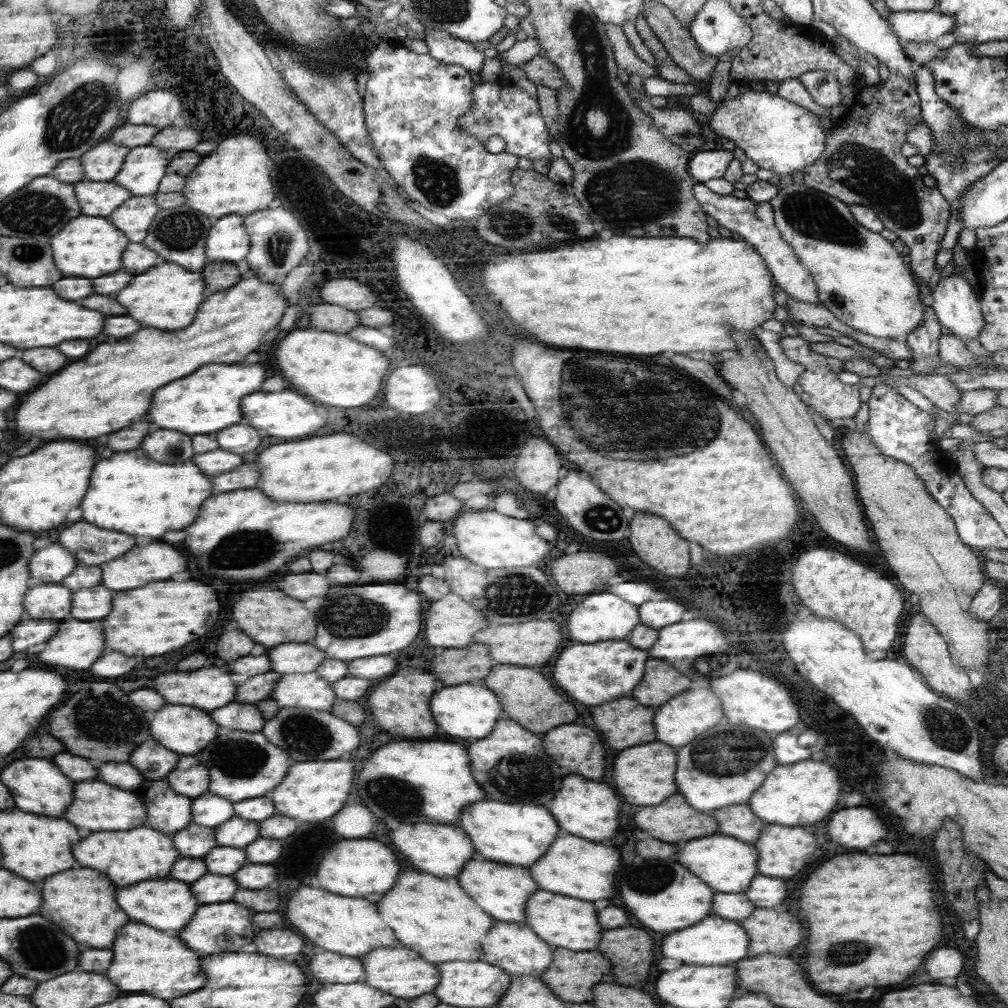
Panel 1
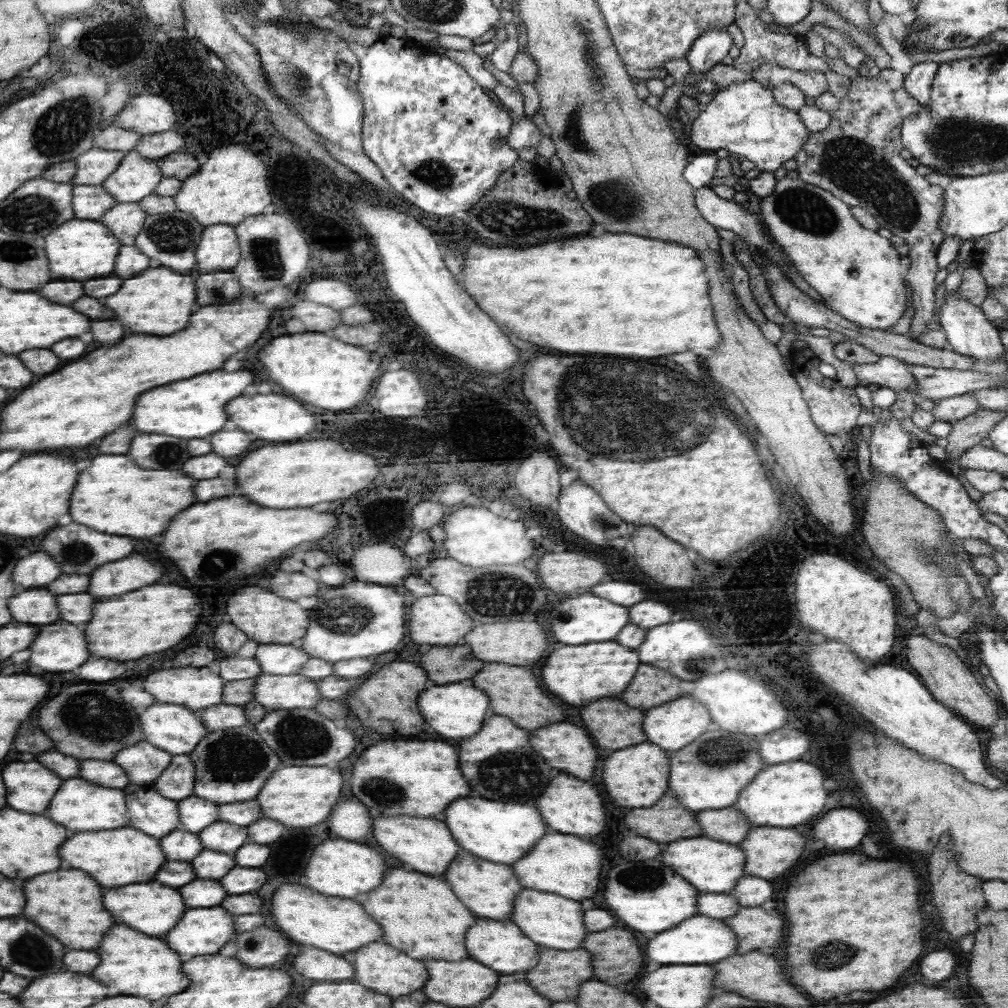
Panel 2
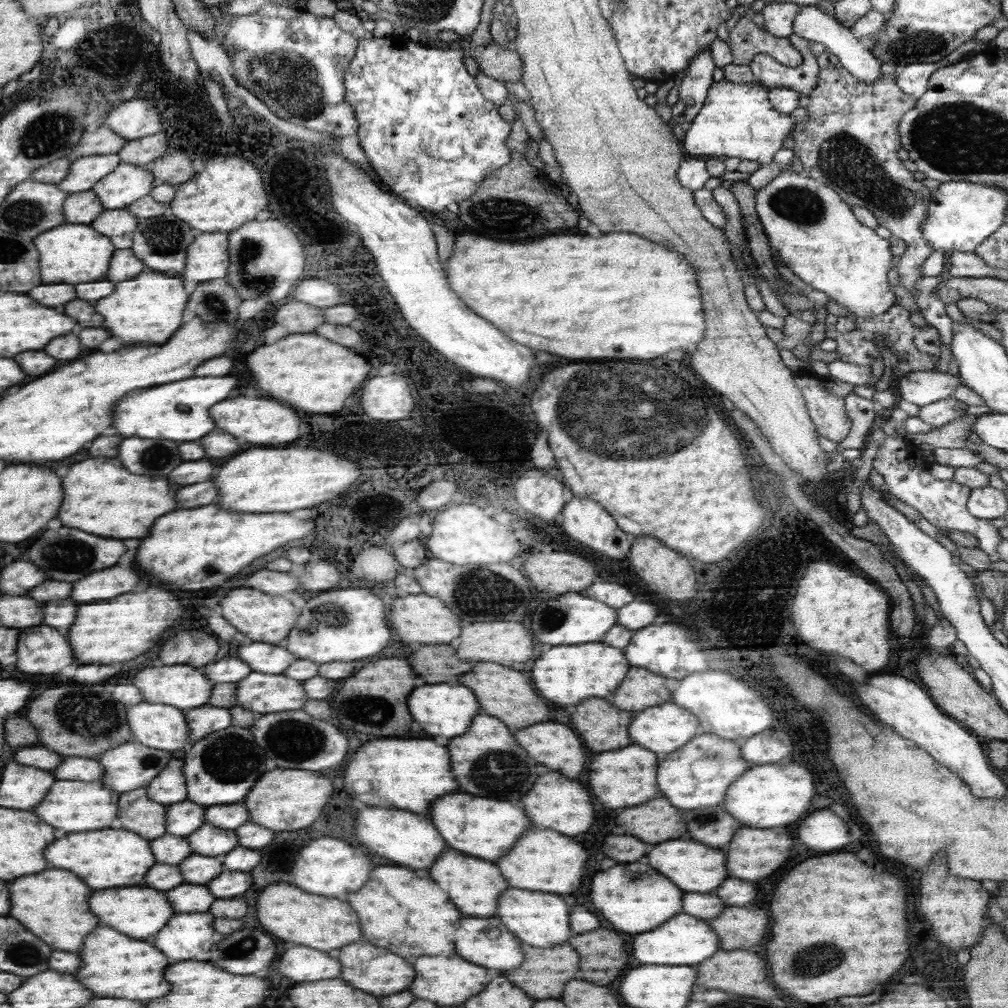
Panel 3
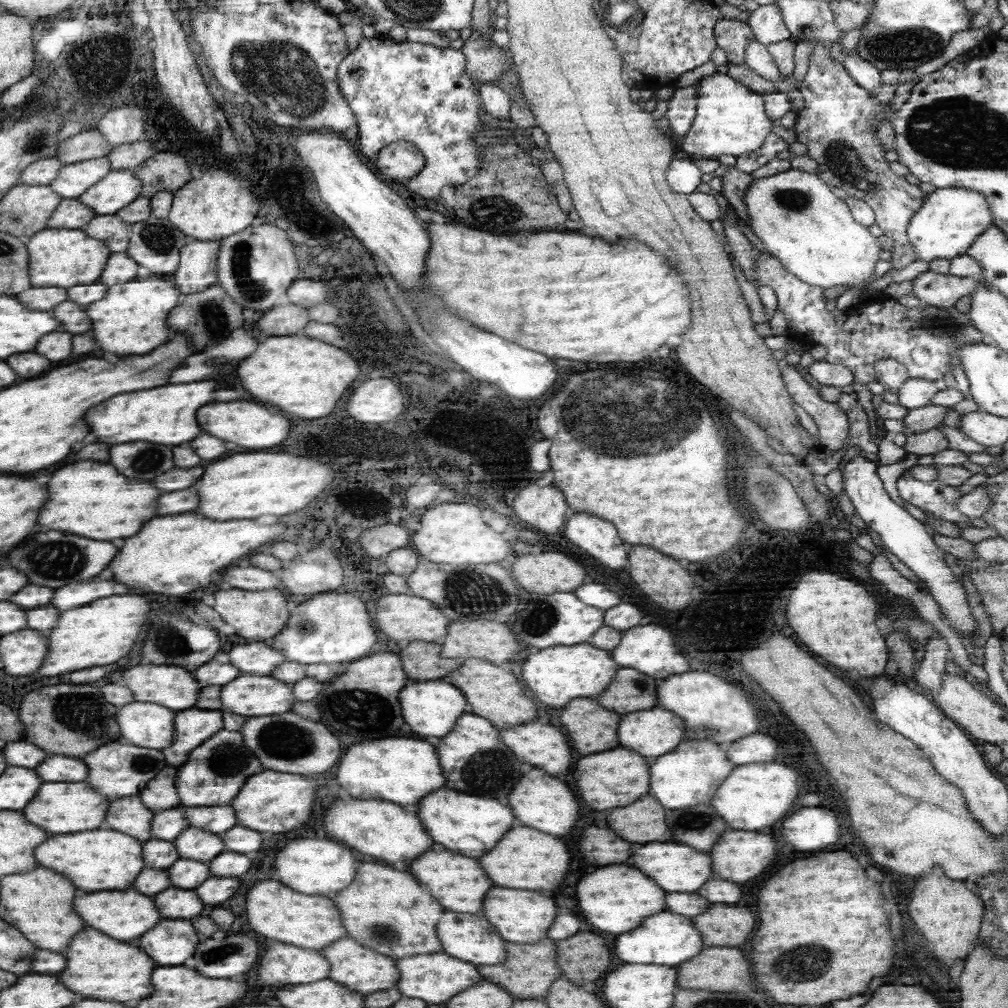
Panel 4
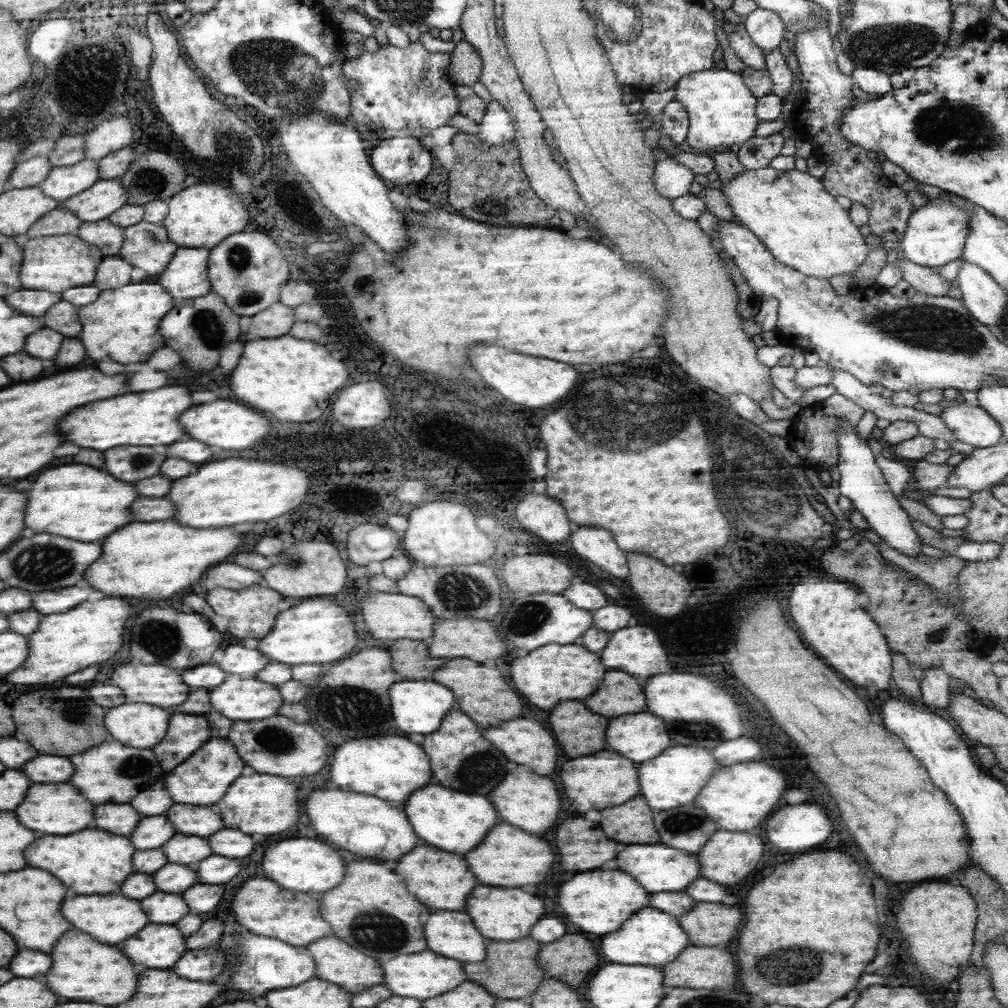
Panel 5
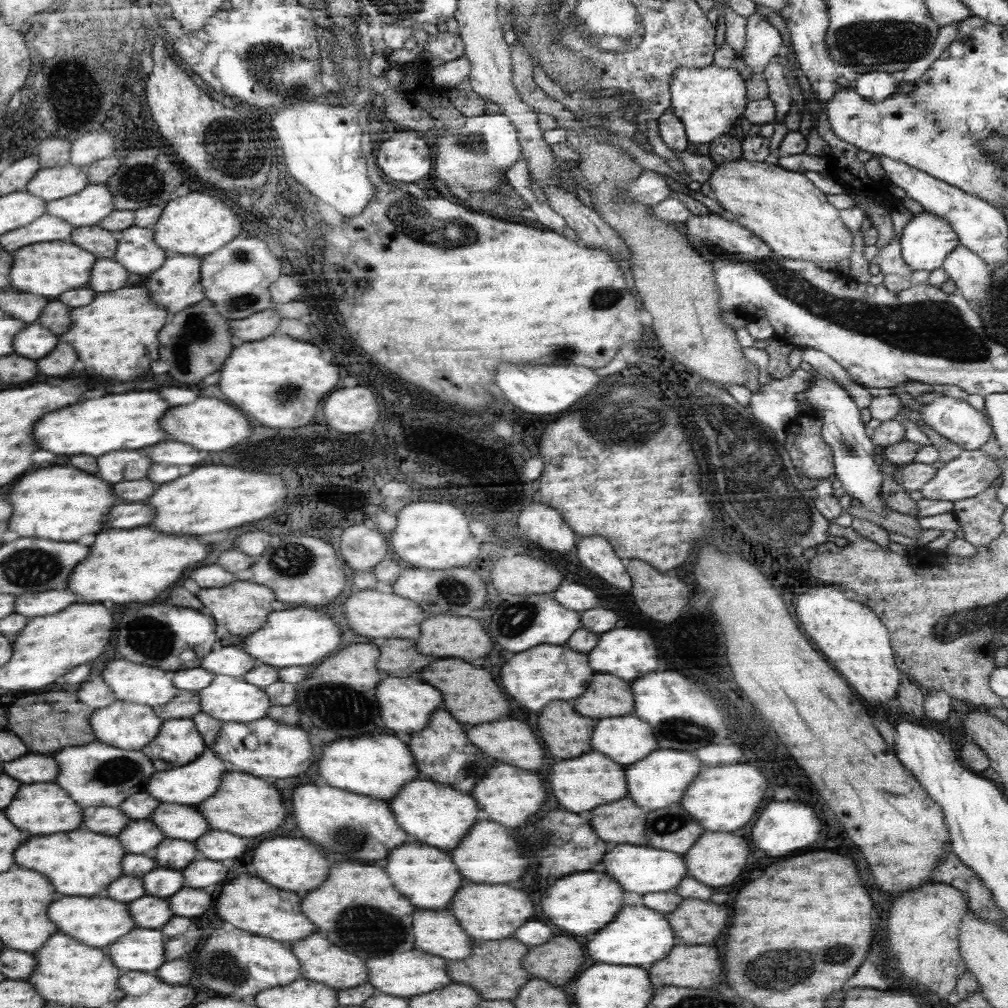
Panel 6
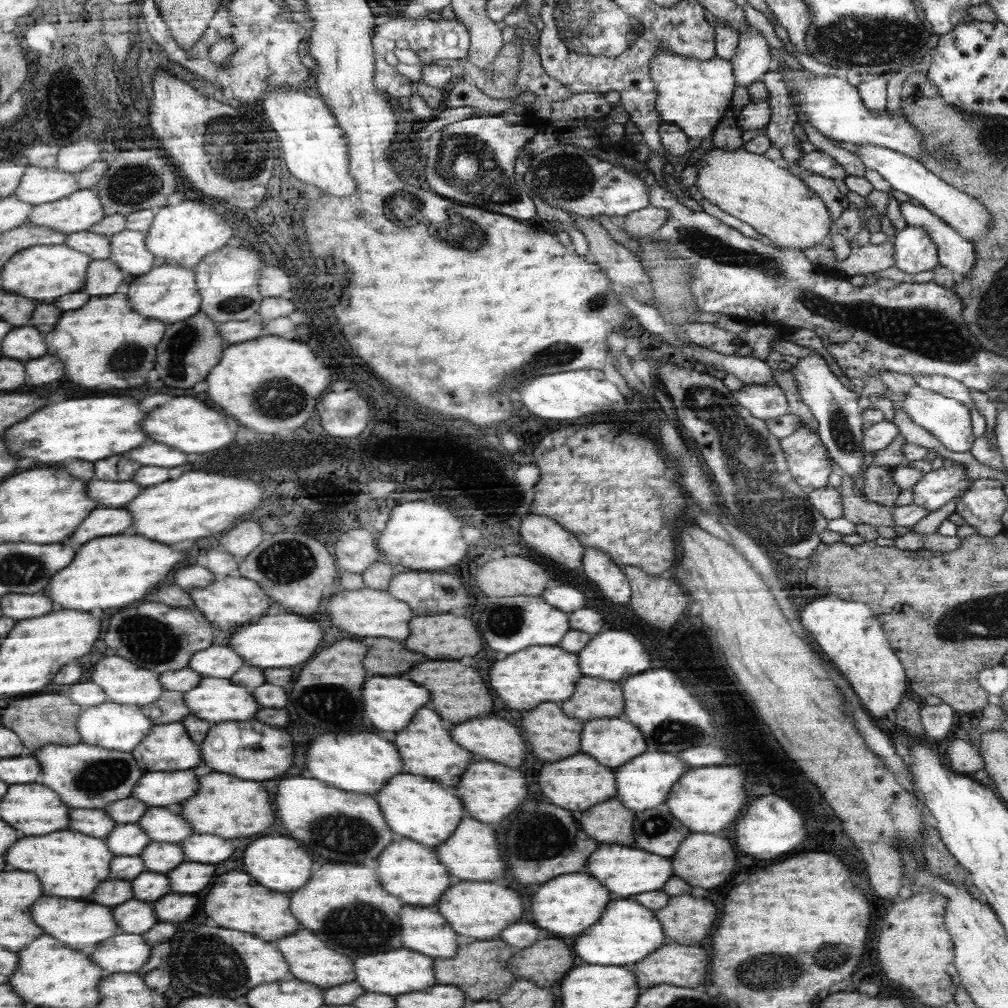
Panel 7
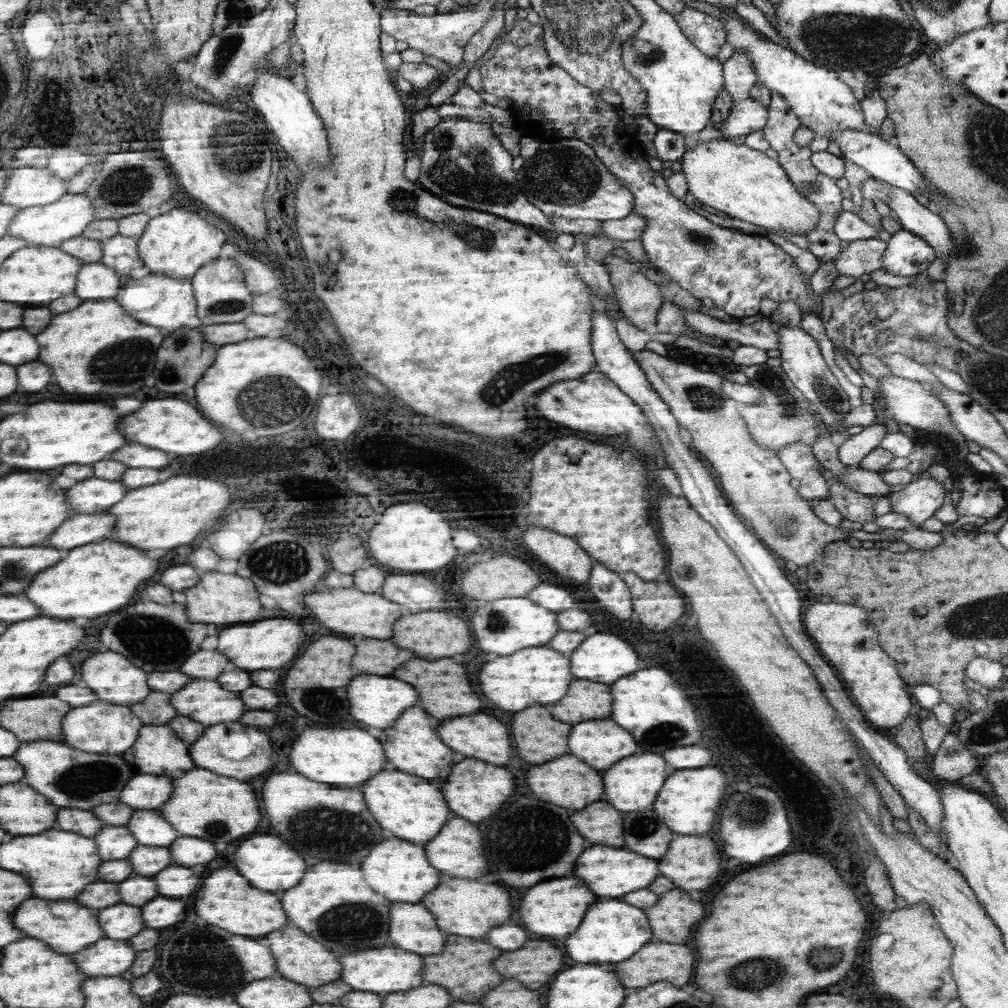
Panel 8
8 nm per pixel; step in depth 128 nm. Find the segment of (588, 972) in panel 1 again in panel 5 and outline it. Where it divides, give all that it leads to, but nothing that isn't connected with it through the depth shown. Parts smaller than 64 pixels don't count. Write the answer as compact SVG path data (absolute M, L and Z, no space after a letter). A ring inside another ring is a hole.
M516 940L516 942L492 942L492 956L488 956L488 960L482 960L480 964L464 964L464 968L468 970L468 980L482 984L484 989L494 993L496 998L519 1000L527 999L542 984L546 976L546 969L536 960L536 954L540 950L540 942L538 940Z

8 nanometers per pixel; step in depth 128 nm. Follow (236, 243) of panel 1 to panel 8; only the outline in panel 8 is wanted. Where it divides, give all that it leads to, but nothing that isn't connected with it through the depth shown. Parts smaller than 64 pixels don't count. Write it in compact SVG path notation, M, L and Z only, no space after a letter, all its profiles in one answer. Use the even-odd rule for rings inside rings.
M150 272L140 279L128 281L120 294L116 295L114 299L119 304L124 304L127 312L136 320L159 328L165 336L174 332L176 328L199 328L204 325L202 318L199 316L194 285L188 278L178 280L174 276Z

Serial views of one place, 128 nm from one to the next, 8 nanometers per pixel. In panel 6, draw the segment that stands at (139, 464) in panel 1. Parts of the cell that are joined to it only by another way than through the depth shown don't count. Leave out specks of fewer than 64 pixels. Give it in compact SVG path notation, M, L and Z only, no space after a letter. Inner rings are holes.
M48 466L18 480L12 494L16 516L12 516L12 532L20 538L48 538L74 542L84 534L102 530L108 510L118 504L110 492L110 484L72 466ZM62 528L62 530L60 530Z

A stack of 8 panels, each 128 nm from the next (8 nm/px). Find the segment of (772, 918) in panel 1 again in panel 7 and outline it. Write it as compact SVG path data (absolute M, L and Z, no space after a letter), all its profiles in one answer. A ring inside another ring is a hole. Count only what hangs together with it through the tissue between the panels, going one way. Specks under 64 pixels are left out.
M684 893L668 899L668 906L658 910L656 916L664 920L668 940L694 946L710 934L716 920L716 906L708 900Z

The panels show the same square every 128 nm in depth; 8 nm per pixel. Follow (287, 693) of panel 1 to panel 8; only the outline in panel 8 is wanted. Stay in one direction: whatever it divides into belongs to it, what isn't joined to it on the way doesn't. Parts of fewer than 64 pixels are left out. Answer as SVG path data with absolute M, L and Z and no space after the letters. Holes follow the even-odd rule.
M192 680L171 696L178 715L187 716L205 727L235 723L246 710L236 692L224 690L214 680Z

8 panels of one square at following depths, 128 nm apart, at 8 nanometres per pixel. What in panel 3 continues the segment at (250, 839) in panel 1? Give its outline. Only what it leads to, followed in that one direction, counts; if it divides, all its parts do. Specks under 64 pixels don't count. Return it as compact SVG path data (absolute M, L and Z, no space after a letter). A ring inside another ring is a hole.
M204 823L187 837L193 854L202 856L225 856L232 848L239 846L239 834L235 831L216 828L214 824Z

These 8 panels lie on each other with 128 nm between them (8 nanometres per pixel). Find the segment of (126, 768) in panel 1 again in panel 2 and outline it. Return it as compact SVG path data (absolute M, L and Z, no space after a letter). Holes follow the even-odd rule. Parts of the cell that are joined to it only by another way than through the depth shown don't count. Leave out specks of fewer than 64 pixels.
M80 760L84 764L84 780L92 780L94 784L104 784L106 788L124 789L130 782L127 770L120 768L120 764L114 761L104 762L104 760Z

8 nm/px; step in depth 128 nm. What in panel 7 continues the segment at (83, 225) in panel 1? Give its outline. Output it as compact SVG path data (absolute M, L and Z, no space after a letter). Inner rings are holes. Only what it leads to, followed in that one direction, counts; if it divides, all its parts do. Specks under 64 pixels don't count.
M40 245L17 252L5 266L4 288L8 292L16 292L20 296L28 296L32 300L40 302L54 302L58 296L68 292L78 292L82 286L86 286L87 272L91 266L91 257L87 253L80 252L70 245Z

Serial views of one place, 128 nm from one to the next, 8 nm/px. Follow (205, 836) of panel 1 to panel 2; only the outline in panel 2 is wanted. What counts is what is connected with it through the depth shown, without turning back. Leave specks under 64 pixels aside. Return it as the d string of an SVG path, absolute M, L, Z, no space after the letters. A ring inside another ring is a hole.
M183 828L172 831L170 835L163 836L160 840L168 860L190 863L204 849L198 834Z

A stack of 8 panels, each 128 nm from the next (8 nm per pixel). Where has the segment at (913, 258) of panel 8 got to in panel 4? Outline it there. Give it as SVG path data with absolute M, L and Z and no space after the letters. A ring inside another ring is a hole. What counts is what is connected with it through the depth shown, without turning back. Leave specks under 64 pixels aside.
M936 188L934 192L927 194L923 206L916 211L914 218L911 219L910 226L908 226L907 234L912 245L915 246L916 253L919 254L919 259L931 263L934 260L940 260L940 258L952 260L956 256L967 254L968 247L992 223L992 212L990 212L984 194L980 194L976 190L968 190L968 188Z

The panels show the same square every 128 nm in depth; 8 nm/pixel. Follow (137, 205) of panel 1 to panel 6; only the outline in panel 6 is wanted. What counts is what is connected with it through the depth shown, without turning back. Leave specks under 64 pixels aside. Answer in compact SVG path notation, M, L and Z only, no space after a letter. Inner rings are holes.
M99 224L74 228L69 241L95 253L97 258L105 259L114 258L119 242L116 232L102 228Z

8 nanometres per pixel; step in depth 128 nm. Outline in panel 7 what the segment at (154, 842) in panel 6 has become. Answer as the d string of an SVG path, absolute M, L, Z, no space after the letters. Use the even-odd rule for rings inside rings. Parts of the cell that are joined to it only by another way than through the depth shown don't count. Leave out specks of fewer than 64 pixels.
M138 823L117 824L105 840L115 856L140 856L144 847L152 842Z

